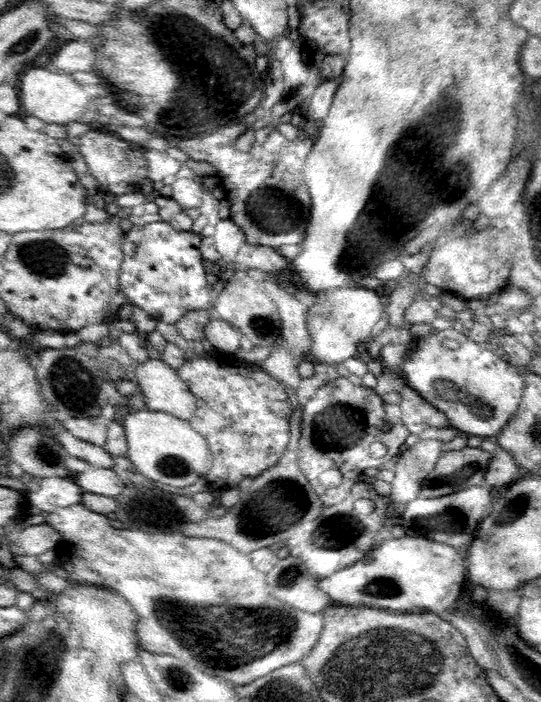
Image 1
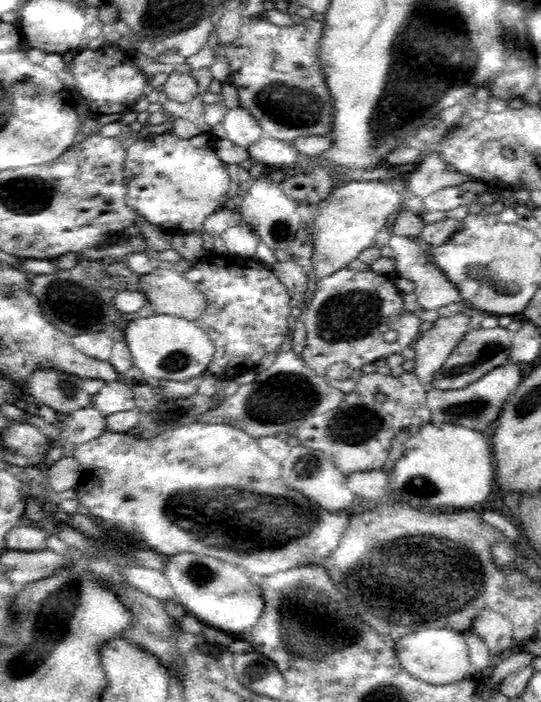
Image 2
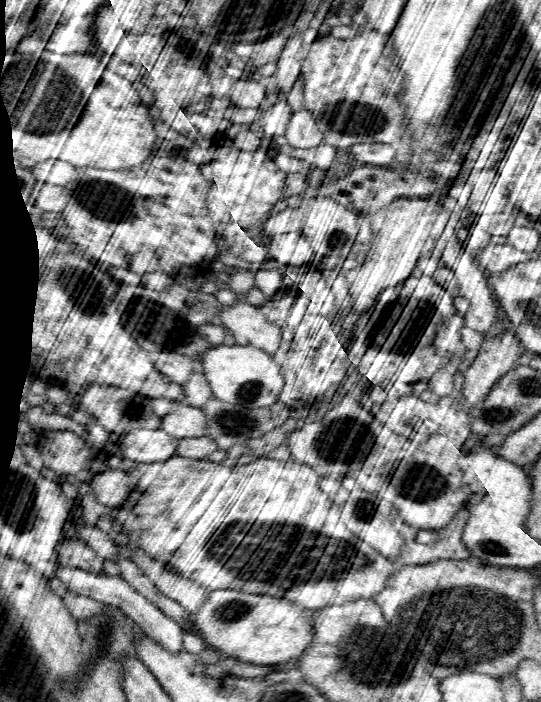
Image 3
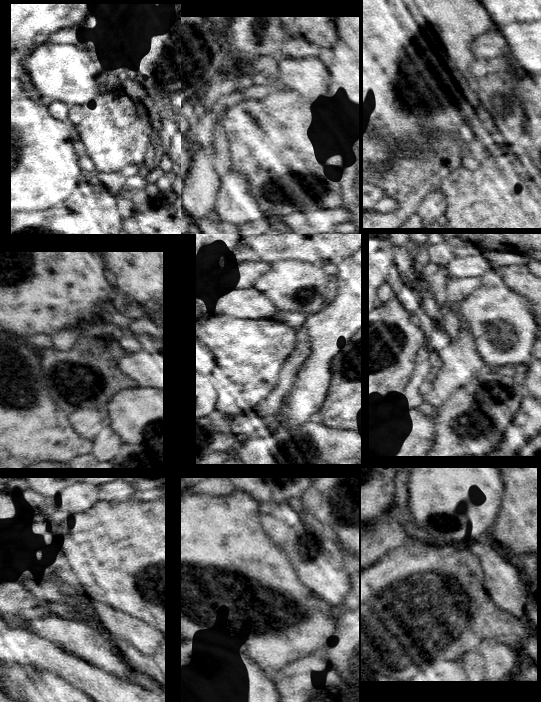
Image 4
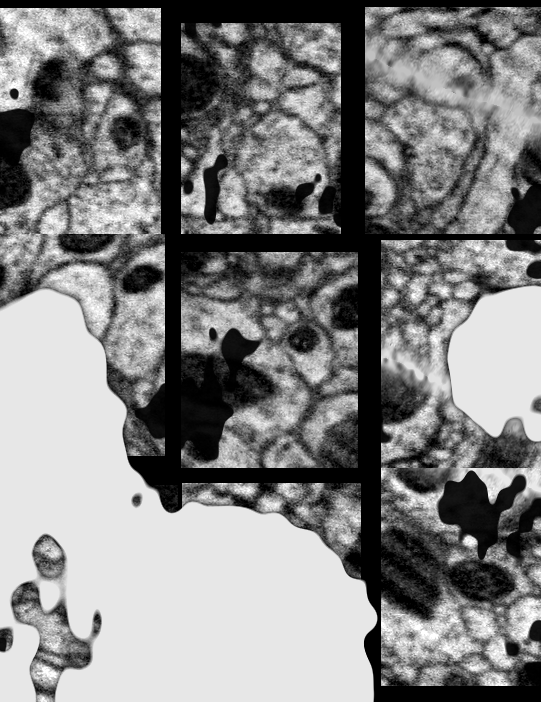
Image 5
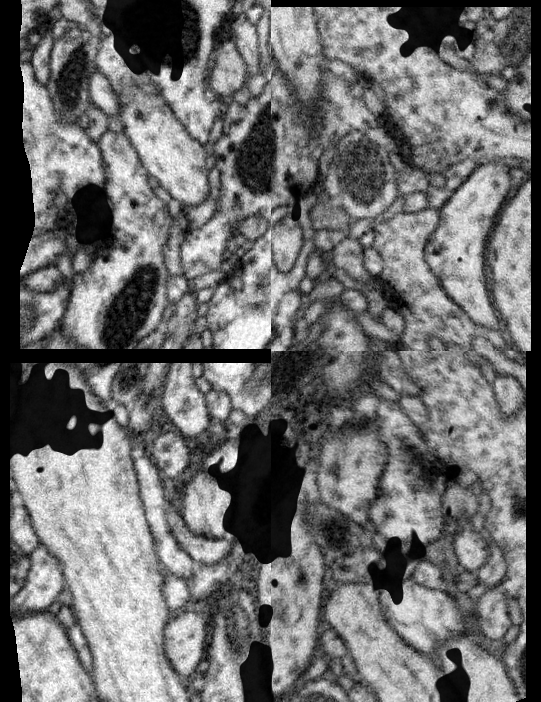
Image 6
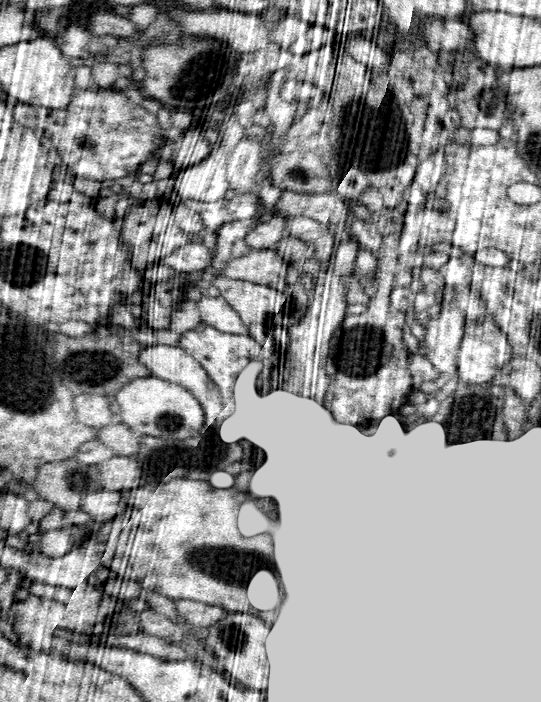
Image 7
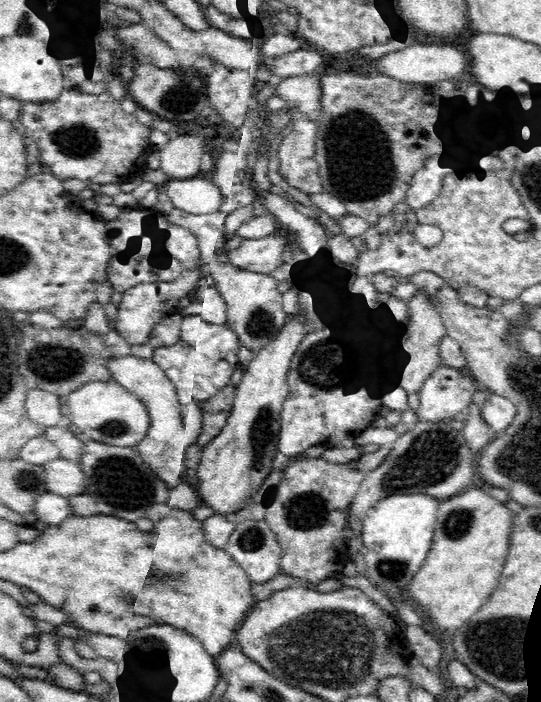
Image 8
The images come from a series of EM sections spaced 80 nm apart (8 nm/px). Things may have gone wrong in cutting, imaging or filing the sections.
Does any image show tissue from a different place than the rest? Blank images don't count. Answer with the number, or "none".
6

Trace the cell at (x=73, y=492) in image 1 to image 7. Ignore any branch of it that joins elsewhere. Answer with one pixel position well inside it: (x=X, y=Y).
(x=103, y=504)

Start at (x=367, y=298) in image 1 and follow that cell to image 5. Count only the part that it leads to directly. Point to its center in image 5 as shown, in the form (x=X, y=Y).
(x=485, y=212)

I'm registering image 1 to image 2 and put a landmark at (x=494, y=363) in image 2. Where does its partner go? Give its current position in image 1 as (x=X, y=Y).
(x=469, y=482)

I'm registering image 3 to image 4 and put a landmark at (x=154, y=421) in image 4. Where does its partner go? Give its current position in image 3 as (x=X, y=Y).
(x=248, y=381)

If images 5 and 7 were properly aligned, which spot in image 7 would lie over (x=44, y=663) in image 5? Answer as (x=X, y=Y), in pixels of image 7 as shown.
(x=62, y=635)

